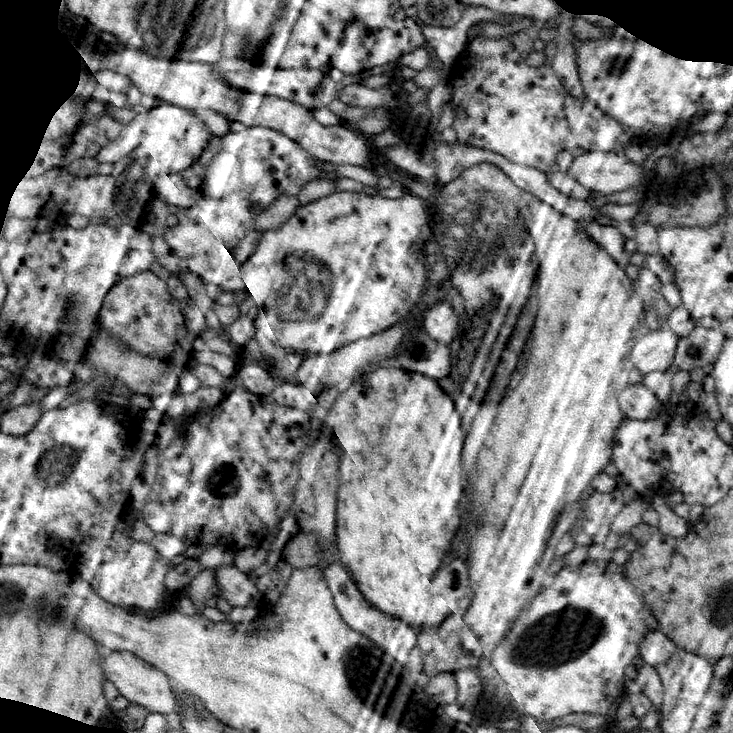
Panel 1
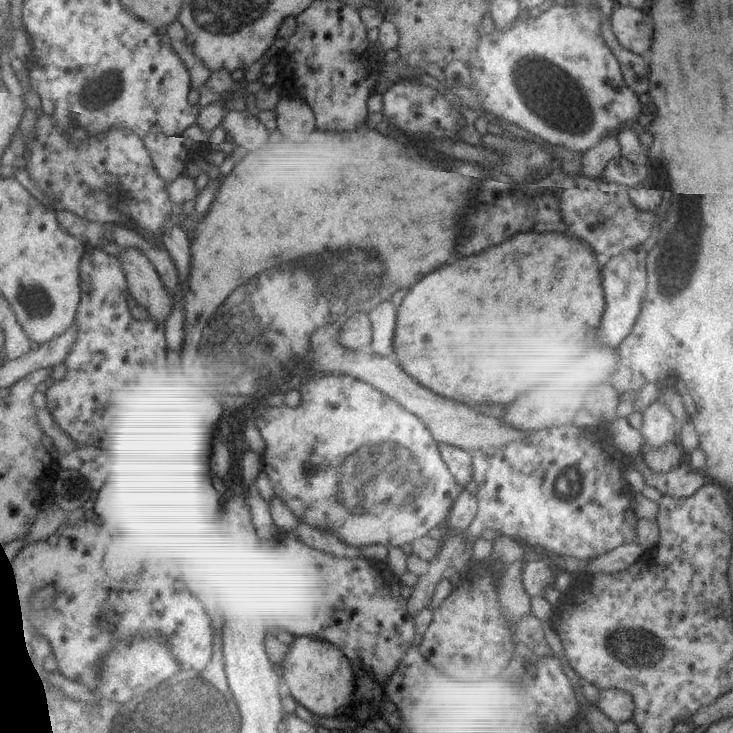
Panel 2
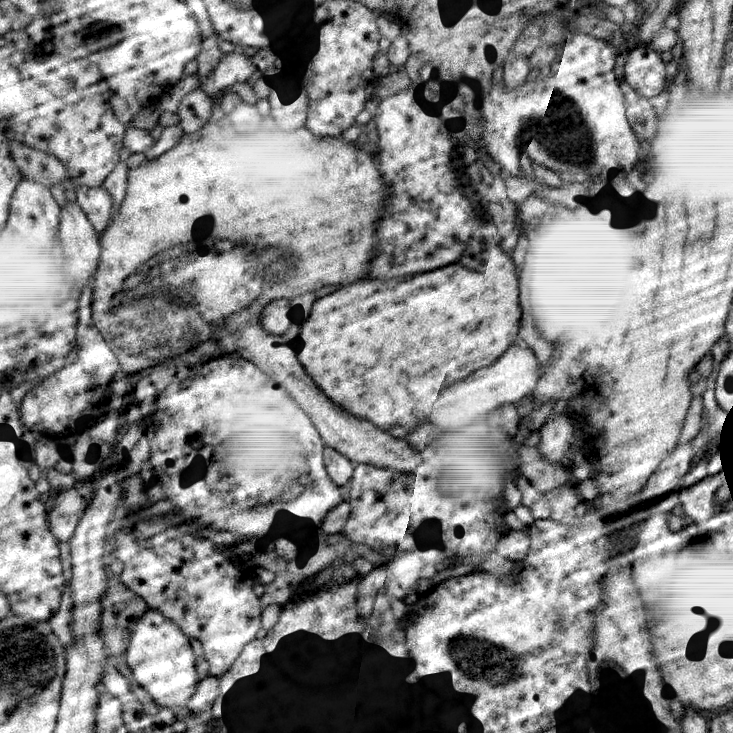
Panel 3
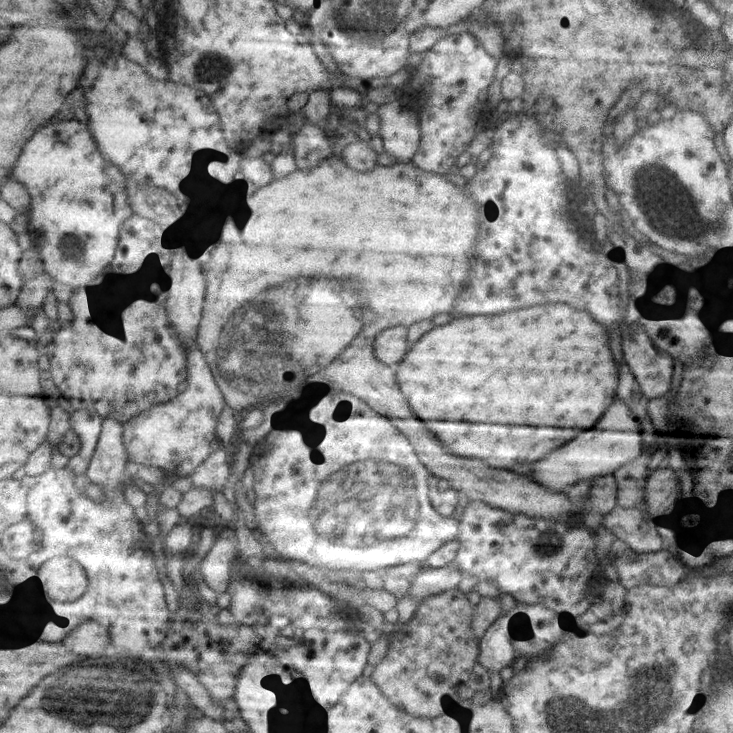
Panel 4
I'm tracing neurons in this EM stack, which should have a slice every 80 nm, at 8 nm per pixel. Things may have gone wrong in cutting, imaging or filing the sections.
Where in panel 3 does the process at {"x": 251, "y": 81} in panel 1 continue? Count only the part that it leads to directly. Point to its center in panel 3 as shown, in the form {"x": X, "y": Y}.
{"x": 66, "y": 513}

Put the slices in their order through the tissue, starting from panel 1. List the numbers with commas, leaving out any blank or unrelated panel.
1, 2, 3, 4

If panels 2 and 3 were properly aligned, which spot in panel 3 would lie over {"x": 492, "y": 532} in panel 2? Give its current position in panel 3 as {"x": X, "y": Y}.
{"x": 355, "y": 546}

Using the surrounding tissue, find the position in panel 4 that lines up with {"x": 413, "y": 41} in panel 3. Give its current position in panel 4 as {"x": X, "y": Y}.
{"x": 523, "y": 76}

